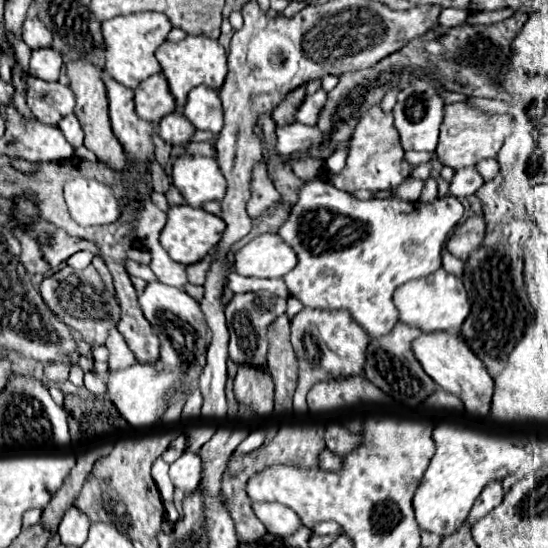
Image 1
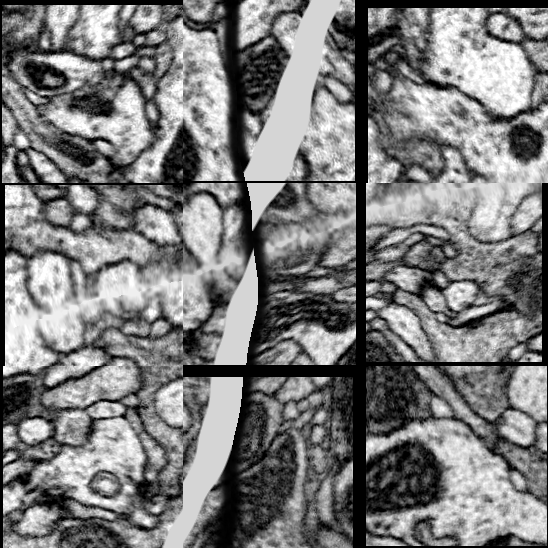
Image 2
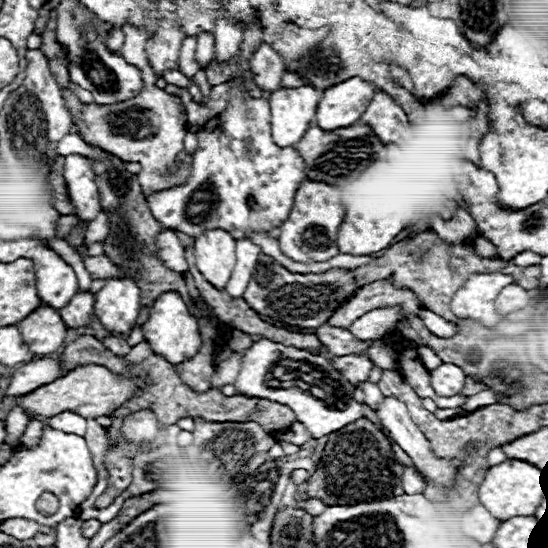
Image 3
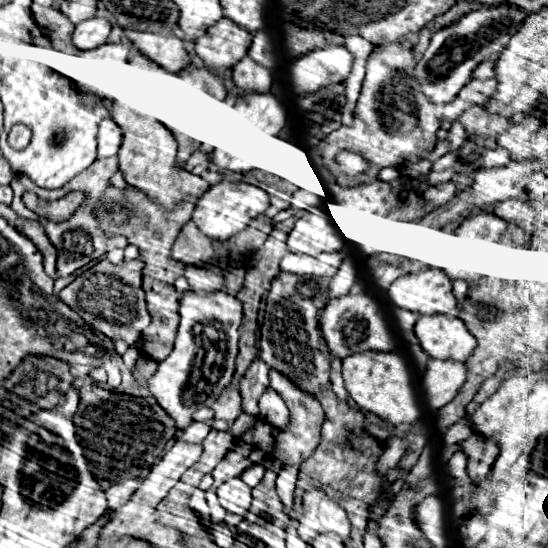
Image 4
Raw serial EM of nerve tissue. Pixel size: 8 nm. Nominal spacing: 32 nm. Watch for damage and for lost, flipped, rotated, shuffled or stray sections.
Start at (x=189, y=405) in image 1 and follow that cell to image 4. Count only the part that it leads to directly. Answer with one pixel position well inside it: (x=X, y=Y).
(x=228, y=408)

